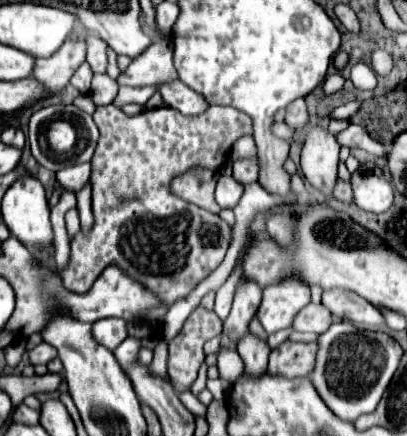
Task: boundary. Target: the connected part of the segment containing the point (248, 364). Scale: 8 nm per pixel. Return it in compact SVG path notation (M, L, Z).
M247 332L247 336L241 338L237 350L245 362L243 374L261 376L267 370L267 358L269 358L269 350L271 350L267 340L261 340L259 336Z

